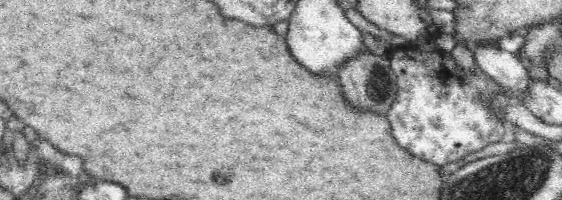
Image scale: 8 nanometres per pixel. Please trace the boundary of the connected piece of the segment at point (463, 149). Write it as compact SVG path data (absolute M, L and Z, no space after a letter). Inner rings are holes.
M413 45L400 48L389 59L397 75L399 90L385 117L392 136L409 154L440 168L457 163L469 152L477 152L492 142L503 140L506 124L480 100L483 95L493 99L493 92L500 86L478 67L477 75L465 76L453 63L450 52L439 48L419 53Z

